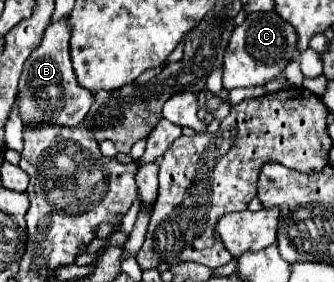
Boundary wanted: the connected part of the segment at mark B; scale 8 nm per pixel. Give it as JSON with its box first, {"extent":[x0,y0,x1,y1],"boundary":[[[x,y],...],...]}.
{"extent":[19,17,93,127],"boundary":[[[63,17],[51,23],[45,29],[41,45],[29,55],[25,61],[25,69],[19,79],[19,93],[21,93],[21,119],[23,123],[61,123],[65,127],[75,127],[85,119],[91,109],[93,95],[83,87],[77,87],[77,79],[69,59],[69,39],[71,39],[71,25],[67,23],[69,17]]]}

